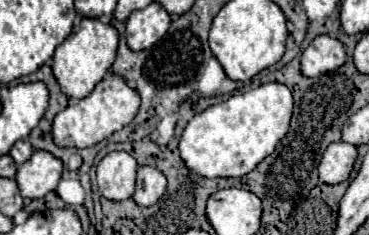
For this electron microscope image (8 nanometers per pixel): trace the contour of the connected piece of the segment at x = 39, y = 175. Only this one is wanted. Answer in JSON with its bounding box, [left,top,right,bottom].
[16,150,62,198]

